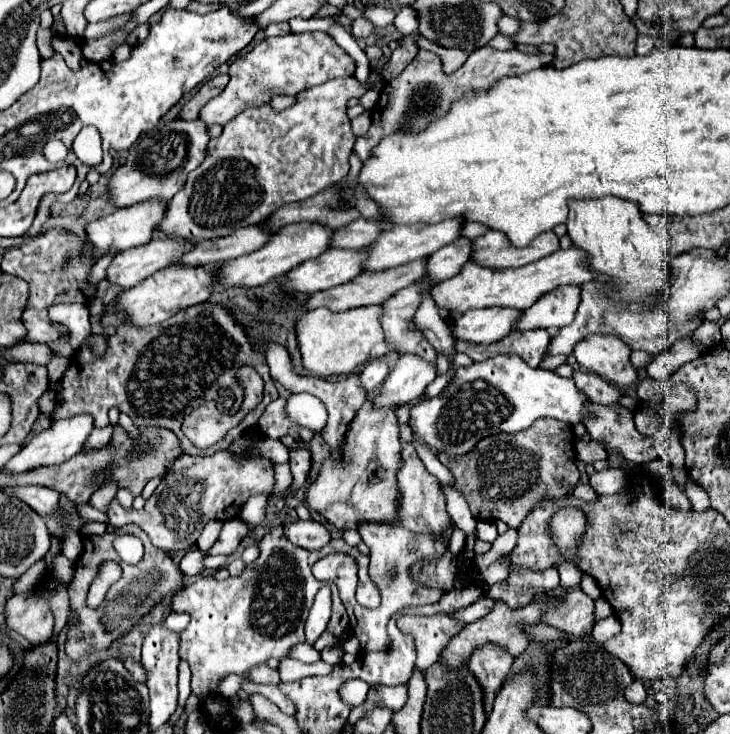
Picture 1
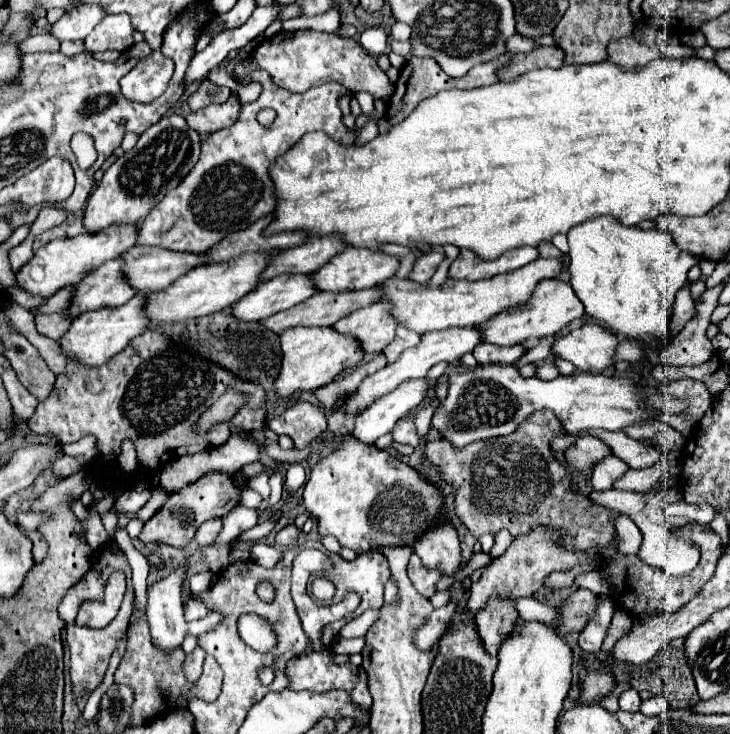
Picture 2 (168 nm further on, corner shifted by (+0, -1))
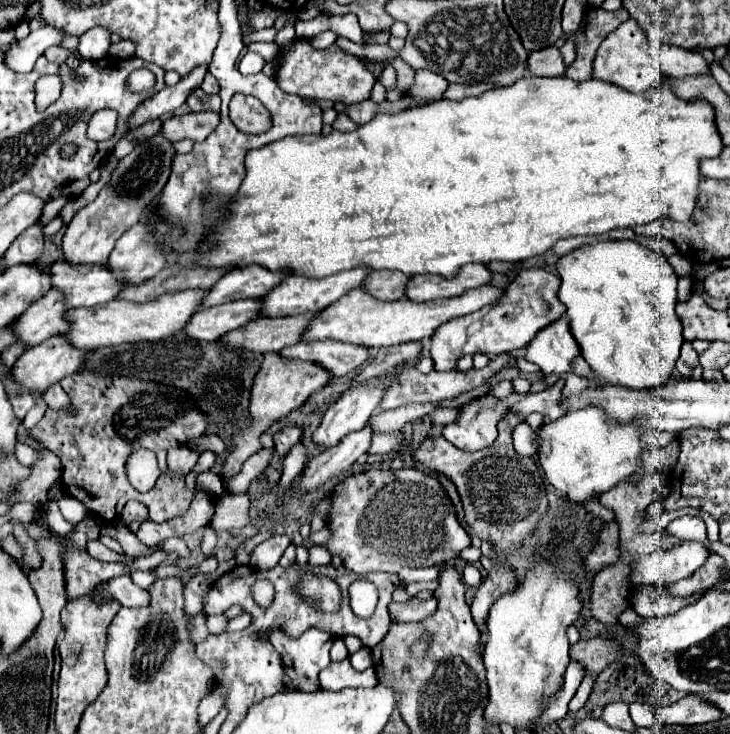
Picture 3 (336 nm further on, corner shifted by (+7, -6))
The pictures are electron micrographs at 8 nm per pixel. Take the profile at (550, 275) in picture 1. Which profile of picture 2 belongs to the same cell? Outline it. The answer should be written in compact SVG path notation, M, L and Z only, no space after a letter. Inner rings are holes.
M538 258L520 270L512 270L508 274L500 274L496 278L486 280L454 280L446 278L446 282L438 288L428 288L416 282L398 280L396 276L384 282L384 300L392 302L392 314L400 324L416 330L418 334L426 334L432 330L444 330L450 326L476 326L494 318L496 314L522 306L530 300L538 282L548 278L558 278L562 274L560 258Z

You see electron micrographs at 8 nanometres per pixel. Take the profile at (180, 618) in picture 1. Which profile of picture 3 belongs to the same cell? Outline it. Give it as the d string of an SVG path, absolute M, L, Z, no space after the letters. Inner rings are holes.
M211 615L207 617L207 623L209 623L209 631L211 633L223 633L225 627L227 627L227 617L225 615Z

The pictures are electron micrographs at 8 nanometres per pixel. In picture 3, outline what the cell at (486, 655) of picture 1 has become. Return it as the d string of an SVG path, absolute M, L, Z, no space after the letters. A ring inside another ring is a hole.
M483 557L481 563L487 571L487 577L483 579L481 587L475 591L475 601L471 605L471 613L473 613L477 627L481 631L485 631L487 629L485 619L487 619L489 607L495 603L495 599L499 595L503 595L505 591L511 591L517 585L517 579L515 579L513 569L507 567L507 565L497 565L489 557Z

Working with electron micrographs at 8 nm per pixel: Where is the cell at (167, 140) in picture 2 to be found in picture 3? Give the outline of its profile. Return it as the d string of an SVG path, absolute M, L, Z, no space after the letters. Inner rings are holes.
M161 133L153 135L147 145L135 145L133 153L119 161L111 183L101 189L99 197L91 205L79 209L69 221L63 235L63 259L69 265L105 265L115 241L141 219L143 209L163 191L173 155L173 145L167 139L161 139Z

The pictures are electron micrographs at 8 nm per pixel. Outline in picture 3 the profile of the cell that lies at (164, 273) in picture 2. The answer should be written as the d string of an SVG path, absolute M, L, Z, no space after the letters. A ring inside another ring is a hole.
M55 261L43 269L51 277L51 287L65 295L67 307L93 307L117 297L117 283L105 267L69 267Z

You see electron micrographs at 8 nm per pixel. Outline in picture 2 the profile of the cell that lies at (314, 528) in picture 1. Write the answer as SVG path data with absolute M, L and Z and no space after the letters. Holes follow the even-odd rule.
M290 524L276 534L276 544L280 544L282 548L292 548L292 546L296 546L296 540L300 538L300 534L302 534L302 530L296 528L294 524Z

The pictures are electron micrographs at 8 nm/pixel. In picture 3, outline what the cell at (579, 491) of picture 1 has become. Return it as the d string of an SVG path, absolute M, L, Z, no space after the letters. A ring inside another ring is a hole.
M685 541L669 551L643 555L633 567L635 585L663 585L675 583L693 575L709 557L709 549L697 541Z

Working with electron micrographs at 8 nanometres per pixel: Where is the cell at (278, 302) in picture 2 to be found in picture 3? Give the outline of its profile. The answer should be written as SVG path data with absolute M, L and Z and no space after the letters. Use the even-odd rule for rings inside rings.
M241 299L209 309L199 309L191 315L191 319L181 329L185 337L197 341L217 341L227 331L233 331L253 319L257 319L259 301L257 299Z

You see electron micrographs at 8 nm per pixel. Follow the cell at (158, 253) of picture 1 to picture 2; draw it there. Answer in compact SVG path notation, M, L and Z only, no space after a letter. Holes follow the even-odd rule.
M116 258L112 262L106 262L92 274L88 274L82 282L78 282L74 286L76 290L66 314L76 318L78 314L88 310L98 310L104 306L120 306L128 302L132 296L136 296L136 288L128 284L122 266L124 260Z

